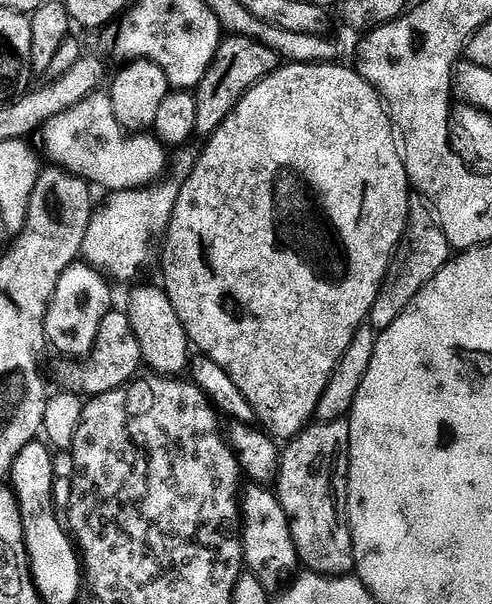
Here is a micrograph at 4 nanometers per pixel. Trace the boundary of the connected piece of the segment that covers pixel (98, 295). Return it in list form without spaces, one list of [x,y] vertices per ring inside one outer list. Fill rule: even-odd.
[[[75,262],[62,273],[53,298],[48,306],[44,329],[48,343],[64,356],[91,357],[96,349],[96,339],[106,314],[113,311],[113,285],[87,262]]]

